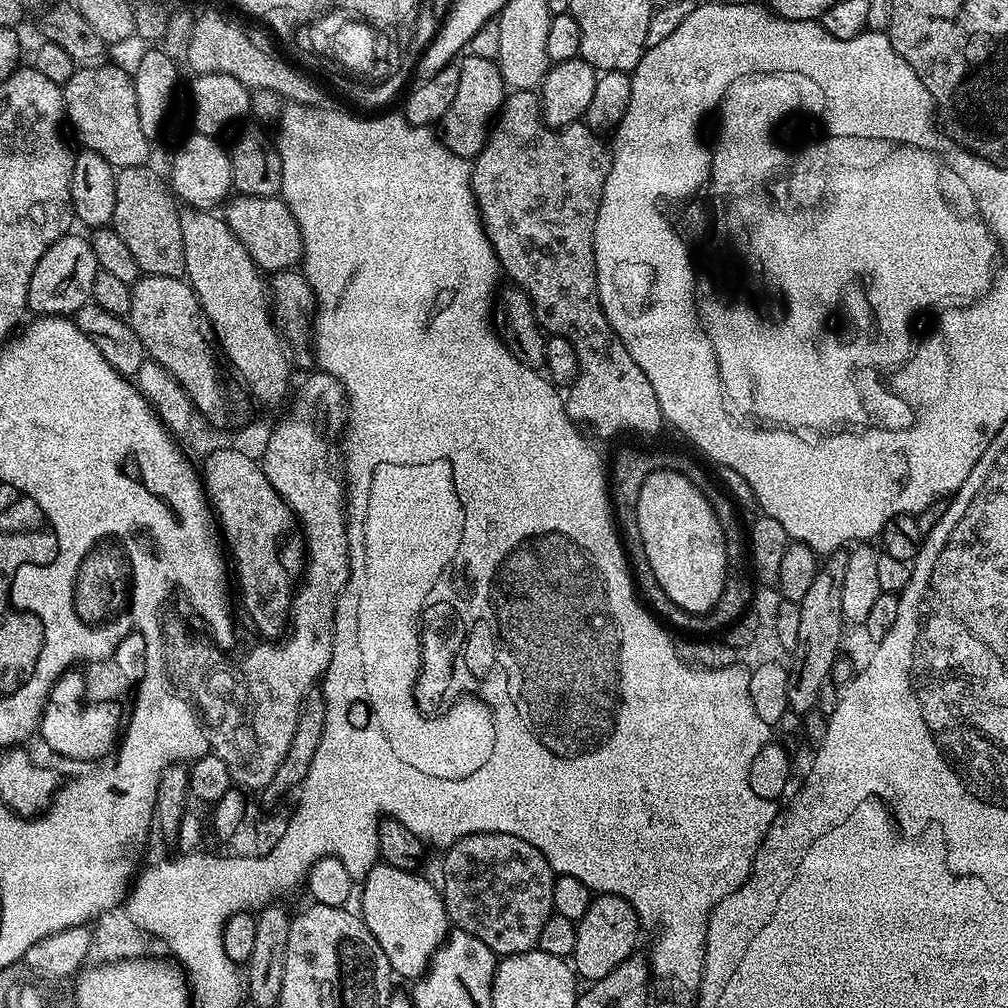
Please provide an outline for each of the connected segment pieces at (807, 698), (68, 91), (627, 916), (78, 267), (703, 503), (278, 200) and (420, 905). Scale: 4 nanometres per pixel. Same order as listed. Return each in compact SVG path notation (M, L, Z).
M841 550L827 553L828 560L819 565L814 574L814 582L810 586L806 598L798 603L798 642L791 649L792 664L787 669L789 684L789 702L791 711L803 714L821 703L820 691L829 683L831 666L837 656L841 655L840 639L844 636L846 621L842 612L842 586L845 581L846 566L849 553Z
M93 62L77 67L64 89L64 110L67 123L72 123L83 147L94 154L102 154L106 162L119 170L130 166L145 166L152 156L153 141L142 134L138 122L138 98L134 90L132 72L116 64Z
M597 895L590 902L590 910L582 914L576 925L578 942L570 957L574 971L581 981L591 982L606 978L622 961L637 951L636 935L641 935L642 925L634 906L617 896Z
M75 234L58 238L42 258L38 258L38 266L34 266L34 274L30 274L30 290L28 291L28 312L36 316L71 317L80 307L93 299L92 287L96 284L96 276L100 272L100 264L94 258L94 250L87 239Z
M666 469L654 472L642 482L640 487L636 520L642 546L645 547L646 558L649 559L649 572L654 574L667 603L676 604L682 610L693 614L712 611L713 606L724 593L724 583L728 577L728 562L724 531L702 491L681 473Z
M233 195L223 209L222 219L230 226L234 238L246 246L250 258L260 267L261 272L287 272L301 263L304 243L300 237L300 227L290 214L288 204L279 195L242 196Z
M378 862L362 878L364 889L358 892L358 912L364 925L378 938L378 946L382 946L382 954L386 954L393 973L405 976L409 982L419 980L427 972L433 954L448 939L450 931L441 889L418 875Z

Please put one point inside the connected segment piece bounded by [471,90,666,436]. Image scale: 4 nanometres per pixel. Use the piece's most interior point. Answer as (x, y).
(538, 189)

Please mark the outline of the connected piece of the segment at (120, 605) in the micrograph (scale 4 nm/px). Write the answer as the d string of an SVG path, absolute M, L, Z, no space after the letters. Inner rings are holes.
M100 532L84 552L80 552L80 560L76 560L76 572L72 572L72 584L68 584L68 600L72 600L72 616L88 628L88 632L100 632L100 628L112 628L112 624L120 624L128 612L132 612L132 604L136 604L136 564L132 564L132 552L128 552L128 540L136 540L136 536L120 536L120 532Z

